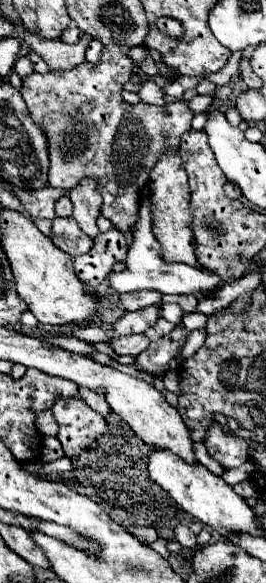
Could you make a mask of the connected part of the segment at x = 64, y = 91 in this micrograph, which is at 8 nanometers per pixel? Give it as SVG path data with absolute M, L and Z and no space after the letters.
M106 45L102 49L100 63L76 65L66 71L48 71L48 73L30 73L22 79L22 97L30 109L30 115L38 127L42 127L48 153L50 153L50 169L48 169L48 183L58 189L74 189L84 179L94 179L96 189L102 195L102 215L114 223L116 229L124 231L128 237L132 235L130 229L138 221L138 207L142 189L150 181L150 171L154 163L160 161L162 155L176 155L180 149L180 139L184 133L192 129L192 111L188 109L186 101L172 101L164 107L148 105L148 103L126 103L122 99L124 85L136 75L134 69L138 67L132 57L128 55L130 47Z

